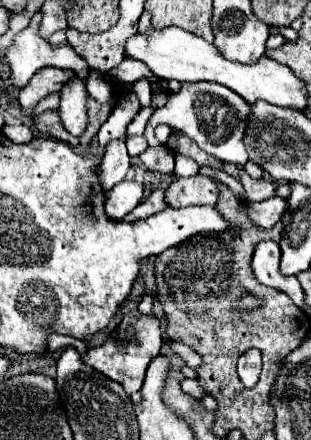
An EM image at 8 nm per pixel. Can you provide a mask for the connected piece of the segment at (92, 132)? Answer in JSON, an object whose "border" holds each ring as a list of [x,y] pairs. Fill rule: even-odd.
{"border":[[[89,98],[87,108],[89,108],[89,126],[87,126],[85,134],[83,134],[83,138],[93,140],[93,138],[97,136],[101,124],[103,124],[103,122],[107,120],[107,116],[111,114],[111,106],[107,106],[107,104],[99,104],[99,102],[95,102],[93,98]]]}

